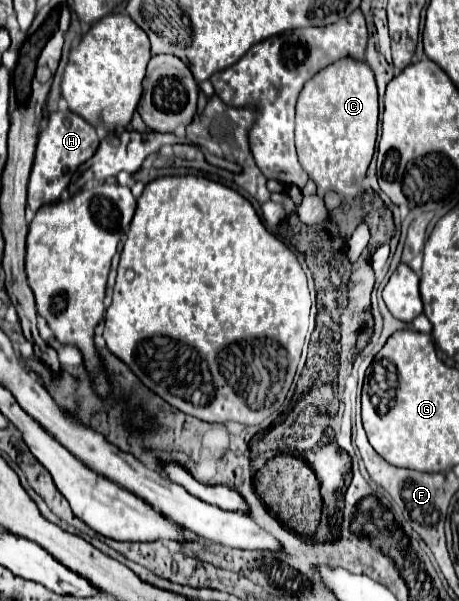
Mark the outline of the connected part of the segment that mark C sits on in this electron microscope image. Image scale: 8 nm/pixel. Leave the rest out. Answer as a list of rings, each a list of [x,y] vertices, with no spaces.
[[[343,57],[315,73],[297,99],[295,145],[301,167],[317,185],[317,195],[327,191],[353,199],[373,157],[378,137],[379,103],[375,75],[365,61]]]

